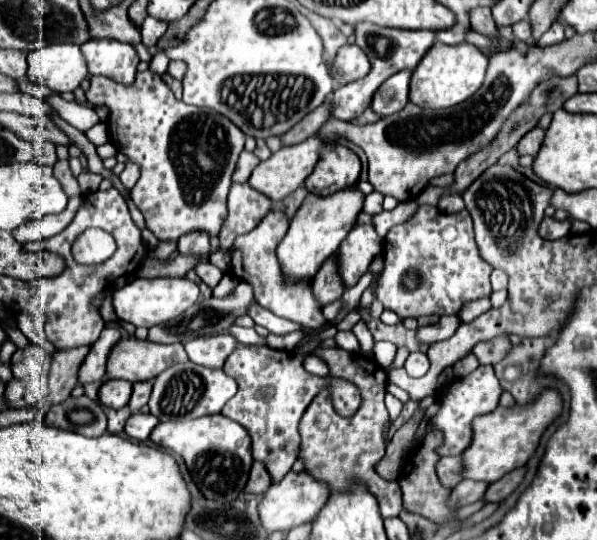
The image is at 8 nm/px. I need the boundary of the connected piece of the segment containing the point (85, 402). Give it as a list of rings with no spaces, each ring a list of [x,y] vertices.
[[[70,395],[64,403],[58,403],[56,407],[48,409],[44,423],[66,431],[76,431],[86,437],[98,437],[106,433],[106,415],[102,407],[86,395]]]

